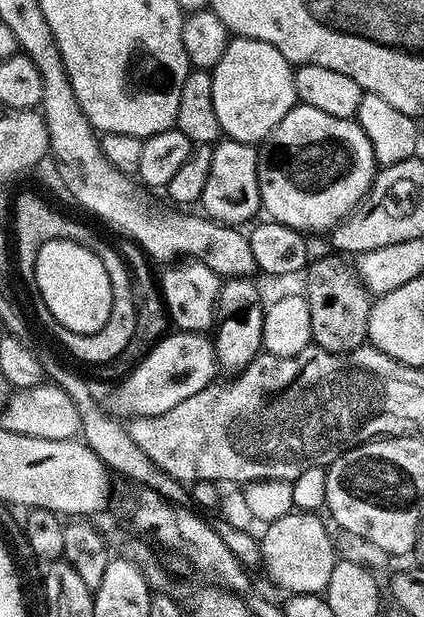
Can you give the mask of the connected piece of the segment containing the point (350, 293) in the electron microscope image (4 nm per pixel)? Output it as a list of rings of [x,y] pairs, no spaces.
[[[330,253],[314,258],[306,268],[305,296],[310,309],[312,340],[333,353],[352,352],[368,336],[370,307],[373,299],[358,266],[348,256]]]

